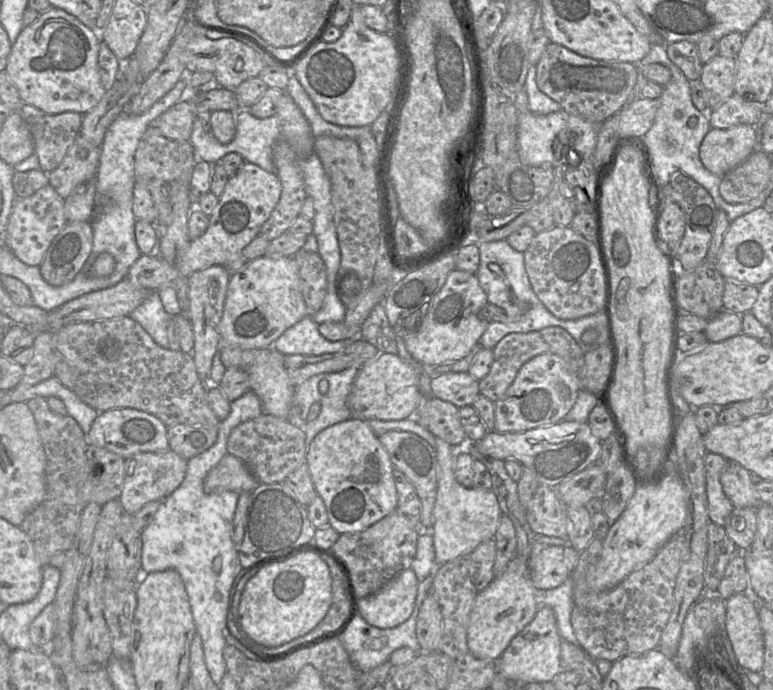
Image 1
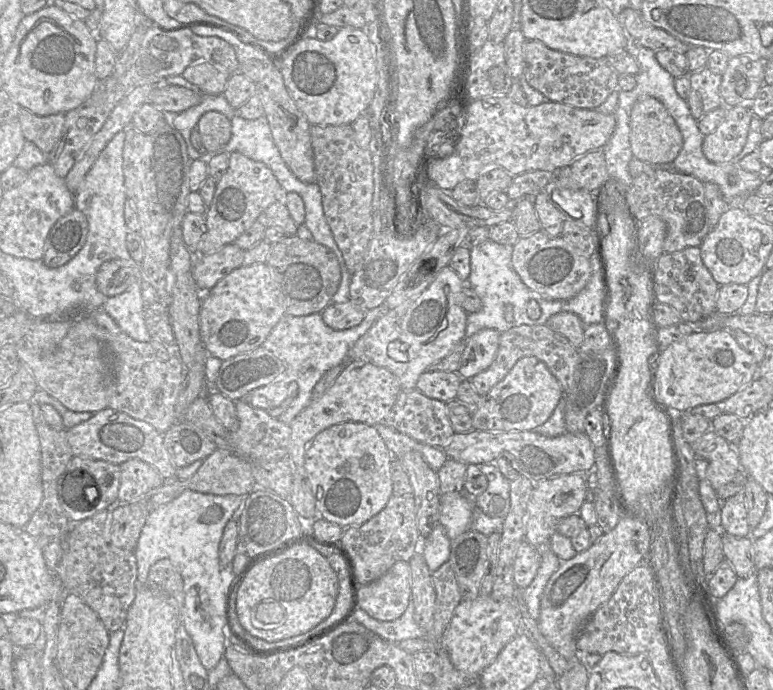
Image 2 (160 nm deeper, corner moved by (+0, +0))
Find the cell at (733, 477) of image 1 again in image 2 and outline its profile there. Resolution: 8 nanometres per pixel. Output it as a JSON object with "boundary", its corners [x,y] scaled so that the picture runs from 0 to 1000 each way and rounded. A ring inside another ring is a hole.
{"boundary":[[[920,620],[895,645],[900,664],[916,671],[912,691],[925,710],[947,697],[957,681],[951,648]]]}

